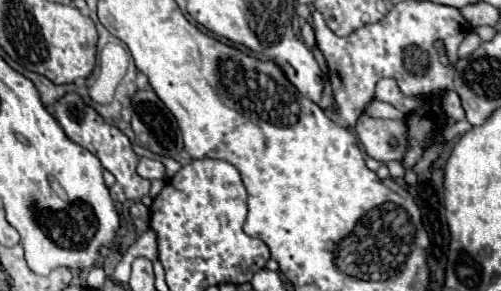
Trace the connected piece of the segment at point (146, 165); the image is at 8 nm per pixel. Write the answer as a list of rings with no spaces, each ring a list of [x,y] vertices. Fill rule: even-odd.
[[[141,157],[139,165],[137,165],[137,173],[145,179],[165,179],[165,167],[161,161],[157,159],[147,159],[147,157]]]

